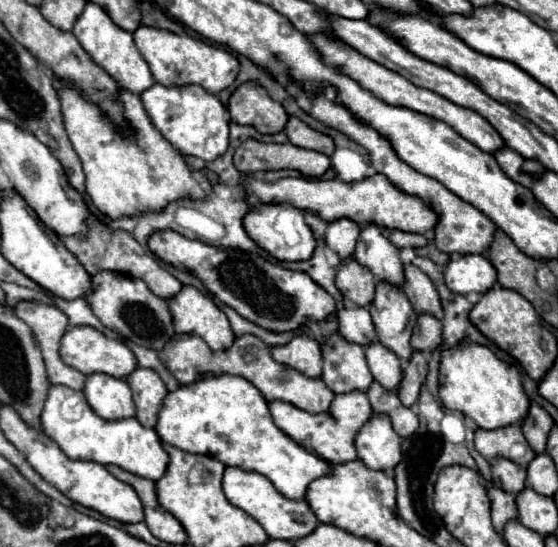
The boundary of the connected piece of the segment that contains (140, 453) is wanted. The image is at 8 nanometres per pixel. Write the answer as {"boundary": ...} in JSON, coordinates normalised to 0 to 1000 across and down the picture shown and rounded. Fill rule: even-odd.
{"boundary":[[[91,706],[73,757],[77,790],[106,812],[127,841],[159,841],[185,852],[213,852],[242,870],[285,878],[303,852],[303,830],[285,808],[278,786],[253,779],[242,764],[185,768],[156,739],[152,720],[120,706]]]}

